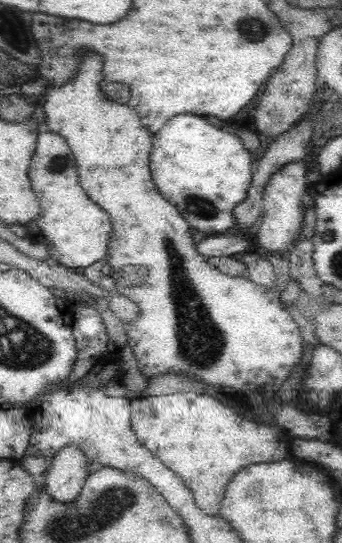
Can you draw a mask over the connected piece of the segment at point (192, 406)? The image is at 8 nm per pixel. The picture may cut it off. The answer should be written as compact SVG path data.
M177 392L167 396L147 396L130 399L129 425L137 440L155 455L169 470L173 470L189 486L198 508L209 517L218 516L219 504L229 480L247 464L279 462L289 456L289 436L277 424L255 424L237 416L231 408L223 406L217 398L195 392Z

